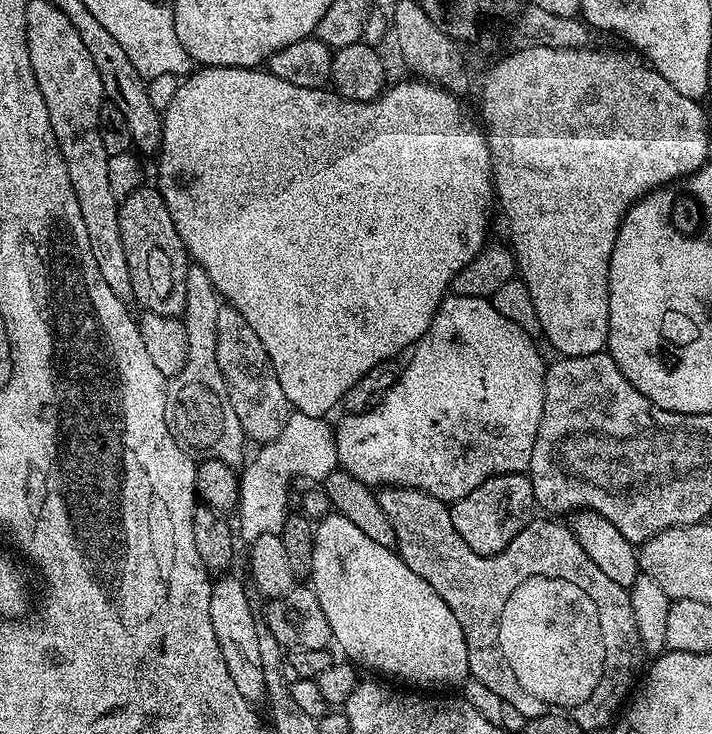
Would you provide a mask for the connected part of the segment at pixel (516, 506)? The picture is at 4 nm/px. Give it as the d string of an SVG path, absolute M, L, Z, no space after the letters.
M507 472L501 476L489 476L482 486L470 490L466 498L450 504L454 530L462 534L462 542L483 556L497 556L509 542L533 519L532 508L537 507L532 481L525 473Z

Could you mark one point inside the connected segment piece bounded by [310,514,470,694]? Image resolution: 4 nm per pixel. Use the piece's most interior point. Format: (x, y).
(381, 614)

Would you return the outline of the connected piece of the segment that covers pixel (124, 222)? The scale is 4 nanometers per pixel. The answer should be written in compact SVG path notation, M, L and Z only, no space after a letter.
M141 186L119 201L122 250L126 250L132 294L144 312L180 318L186 306L186 270L190 257L159 187L148 187Z

